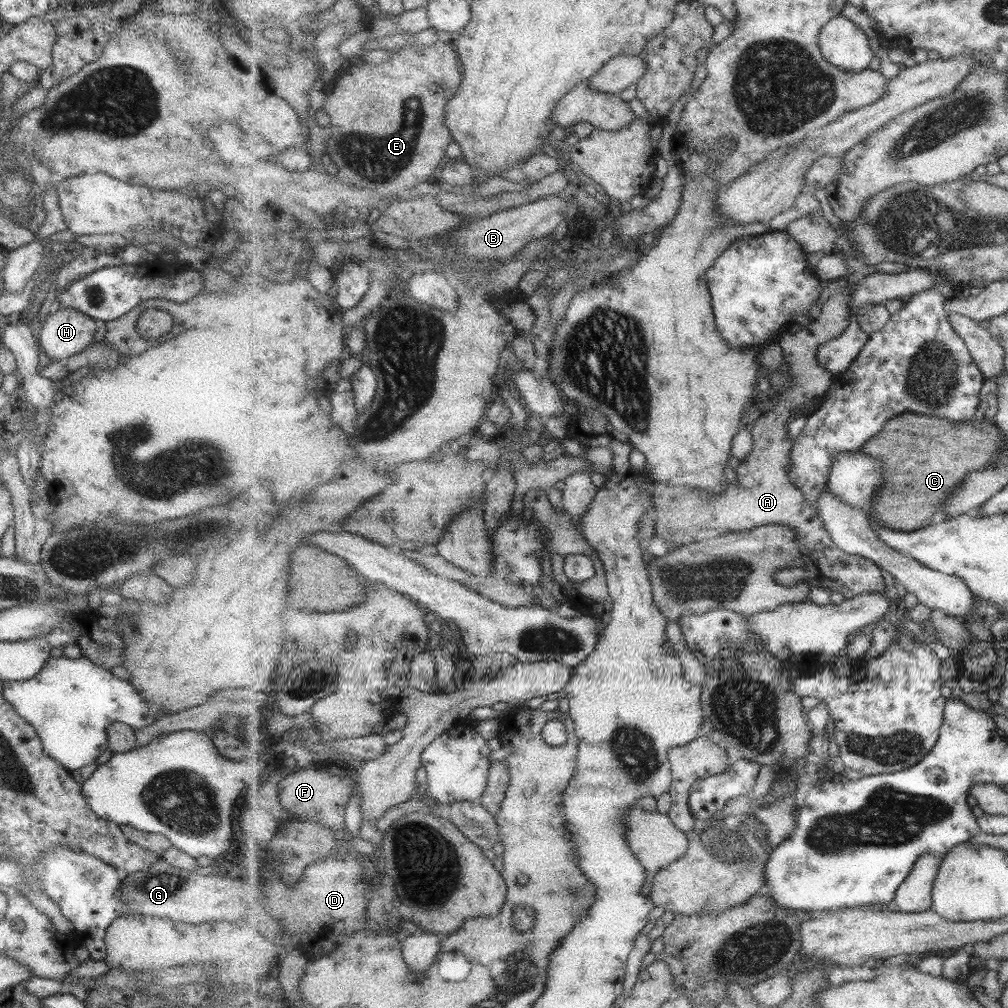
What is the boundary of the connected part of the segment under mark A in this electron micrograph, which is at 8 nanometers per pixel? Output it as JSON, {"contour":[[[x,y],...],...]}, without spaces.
{"contour":[[[855,280],[849,285],[847,283],[847,287],[844,291],[822,302],[819,318],[810,322],[808,328],[795,322],[787,326],[787,328],[781,332],[778,343],[783,350],[784,365],[788,367],[788,372],[792,374],[792,385],[788,389],[781,391],[779,401],[774,406],[774,409],[767,414],[762,414],[750,428],[754,440],[754,449],[736,468],[737,480],[732,484],[725,482],[725,484],[723,484],[723,493],[719,493],[719,496],[715,495],[715,493],[707,493],[705,490],[697,491],[689,486],[685,486],[685,488],[683,488],[683,486],[681,486],[681,488],[673,488],[673,486],[665,486],[665,484],[661,496],[651,496],[654,506],[654,513],[651,516],[653,528],[655,530],[654,533],[657,534],[659,538],[665,539],[671,551],[681,548],[683,545],[697,542],[699,539],[696,535],[698,532],[702,534],[704,530],[709,531],[711,529],[714,530],[715,534],[725,534],[729,532],[751,530],[759,526],[771,524],[789,526],[789,528],[793,528],[793,530],[797,532],[797,546],[802,550],[807,569],[789,570],[789,576],[785,576],[785,578],[791,580],[791,582],[783,582],[781,578],[777,578],[779,584],[787,584],[787,586],[791,587],[793,582],[798,582],[797,584],[799,584],[799,582],[803,582],[803,580],[809,577],[814,586],[825,585],[832,593],[844,594],[847,599],[861,596],[860,594],[863,593],[876,592],[885,594],[885,580],[883,580],[880,566],[877,566],[871,559],[865,558],[864,556],[857,556],[856,554],[849,554],[845,550],[841,550],[837,547],[837,544],[831,539],[829,531],[824,527],[818,510],[815,510],[815,508],[811,506],[810,500],[808,500],[807,496],[803,494],[803,491],[793,483],[791,473],[789,473],[789,467],[791,467],[790,454],[794,442],[790,437],[788,423],[791,421],[792,417],[796,415],[796,411],[798,411],[801,406],[811,402],[816,396],[824,396],[833,384],[834,375],[830,370],[827,370],[825,366],[819,364],[816,352],[822,344],[843,334],[850,325],[850,302],[852,301],[852,296],[854,296],[853,283],[855,283]]]}

